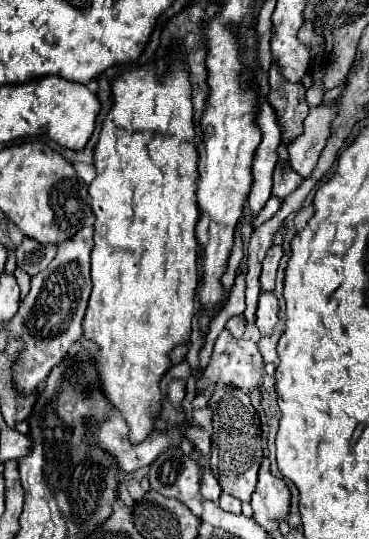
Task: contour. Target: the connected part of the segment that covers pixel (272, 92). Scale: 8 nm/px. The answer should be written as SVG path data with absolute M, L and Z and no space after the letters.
M273 63L269 69L269 95L267 101L277 113L281 127L281 143L291 143L303 133L303 119L309 113L305 103L305 87L301 83L289 83L279 75L279 67Z

